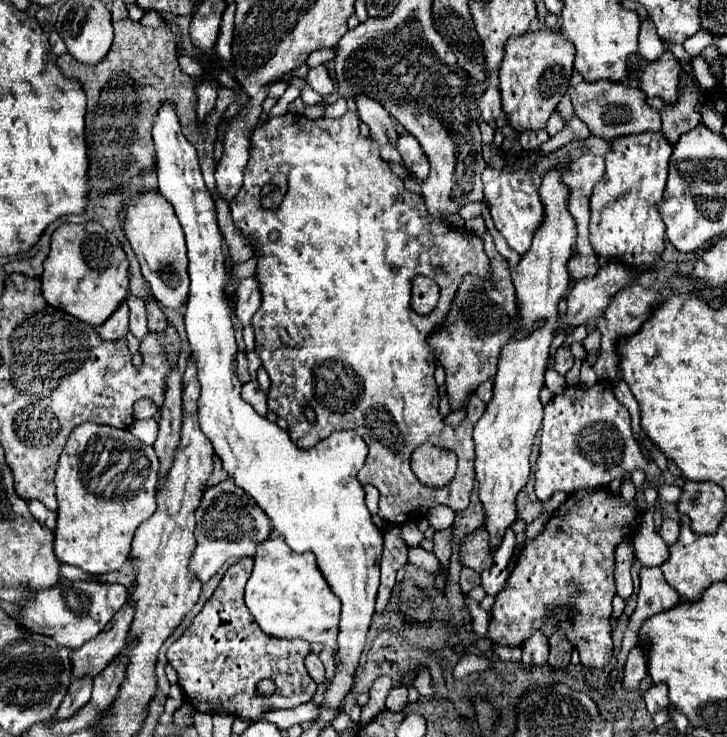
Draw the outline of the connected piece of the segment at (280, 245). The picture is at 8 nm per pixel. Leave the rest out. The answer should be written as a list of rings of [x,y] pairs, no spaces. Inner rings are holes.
[[[346,112],[342,118],[318,118],[318,120],[310,120],[306,116],[298,116],[298,114],[288,114],[288,116],[278,116],[269,119],[265,124],[256,127],[256,130],[250,134],[250,160],[248,166],[244,170],[244,186],[240,188],[240,192],[234,198],[234,204],[230,204],[232,210],[232,220],[234,226],[240,230],[240,234],[244,238],[252,238],[252,246],[254,246],[254,254],[258,258],[256,262],[256,272],[254,278],[260,284],[260,292],[262,292],[262,304],[258,308],[258,312],[252,318],[252,328],[256,334],[256,348],[254,352],[260,356],[262,366],[266,368],[272,386],[270,386],[270,394],[268,394],[268,410],[278,414],[280,418],[284,418],[288,422],[288,434],[292,438],[292,442],[300,448],[300,450],[308,450],[312,446],[316,446],[320,440],[328,438],[330,432],[340,432],[340,430],[354,430],[356,434],[362,436],[362,440],[368,444],[368,458],[366,464],[362,466],[362,470],[358,472],[358,482],[360,484],[372,484],[380,490],[380,512],[378,516],[386,522],[392,524],[404,524],[404,522],[418,522],[422,516],[426,516],[426,512],[438,504],[444,504],[452,510],[464,510],[468,506],[470,500],[470,492],[474,486],[474,440],[472,440],[472,430],[476,426],[476,422],[480,420],[480,416],[484,414],[486,404],[472,396],[470,398],[470,406],[468,406],[468,414],[462,420],[460,426],[450,428],[444,424],[444,420],[438,414],[438,386],[434,382],[434,370],[436,370],[436,362],[434,356],[430,354],[430,346],[426,344],[428,334],[438,328],[446,316],[446,310],[450,308],[450,302],[454,300],[454,294],[462,282],[462,276],[472,272],[472,274],[486,274],[486,266],[488,266],[488,258],[484,254],[484,246],[482,246],[482,238],[466,232],[466,230],[458,230],[452,228],[444,222],[426,222],[426,206],[422,202],[420,194],[414,194],[410,190],[404,188],[404,184],[398,180],[396,174],[392,174],[390,166],[380,158],[380,146],[372,140],[372,138],[364,138],[360,134],[360,118],[354,112]],[[274,172],[284,172],[288,176],[288,190],[284,194],[282,200],[282,210],[280,208],[262,208],[260,204],[260,190],[264,184],[268,184],[274,176]],[[416,274],[424,274],[428,278],[432,278],[438,286],[440,286],[440,300],[436,304],[436,308],[422,316],[416,314],[410,308],[410,282]],[[310,406],[316,410],[316,424],[310,424],[304,420],[302,416],[302,408]],[[424,442],[430,442],[434,446],[440,448],[448,448],[452,452],[456,452],[458,456],[458,470],[456,476],[452,480],[452,488],[448,490],[440,490],[440,488],[428,488],[424,486],[416,474],[410,468],[410,456],[412,452],[422,446]]]

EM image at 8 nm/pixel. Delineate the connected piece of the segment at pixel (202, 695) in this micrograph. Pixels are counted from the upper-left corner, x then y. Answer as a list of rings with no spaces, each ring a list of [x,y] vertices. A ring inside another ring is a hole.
[[[246,556],[226,570],[202,612],[166,652],[168,664],[176,670],[186,700],[198,712],[258,720],[262,712],[310,702],[316,692],[316,682],[304,668],[304,656],[312,650],[310,644],[262,634],[248,612],[244,604],[244,586],[250,578],[252,564],[254,560]],[[262,678],[272,678],[276,682],[276,692],[272,696],[262,698],[256,694],[256,682]]]

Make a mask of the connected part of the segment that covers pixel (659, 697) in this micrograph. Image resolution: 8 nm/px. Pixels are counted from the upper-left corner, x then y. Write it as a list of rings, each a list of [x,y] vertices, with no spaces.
[[[664,684],[660,686],[650,686],[650,690],[644,694],[646,708],[654,716],[660,710],[670,710],[670,700],[668,700],[668,690]]]

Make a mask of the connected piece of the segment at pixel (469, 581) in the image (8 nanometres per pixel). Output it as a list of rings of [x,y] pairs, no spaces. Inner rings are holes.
[[[464,567],[461,570],[459,586],[463,593],[468,593],[471,589],[481,584],[480,574],[470,568]]]

